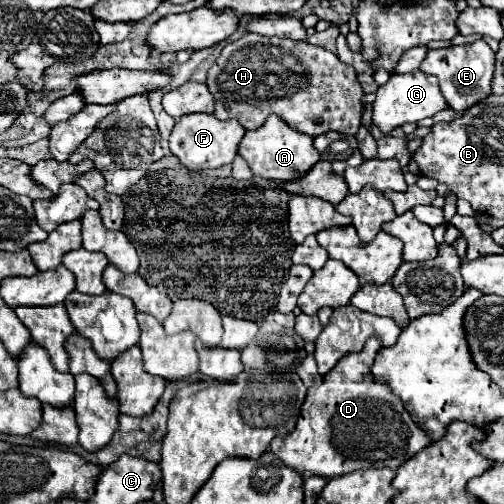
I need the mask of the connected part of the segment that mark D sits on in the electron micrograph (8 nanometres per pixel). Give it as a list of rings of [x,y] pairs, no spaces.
[[[362,352],[346,354],[320,386],[308,388],[298,424],[292,434],[272,440],[272,452],[300,474],[318,474],[336,478],[362,468],[398,470],[406,460],[430,444],[430,438],[412,420],[404,402],[390,386],[374,380],[368,368],[362,368]]]

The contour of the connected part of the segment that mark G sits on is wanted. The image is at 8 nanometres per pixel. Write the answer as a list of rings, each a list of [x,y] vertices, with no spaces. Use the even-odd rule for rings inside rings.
[[[412,70],[406,74],[396,72],[376,92],[376,102],[372,104],[372,122],[384,134],[388,134],[390,130],[394,130],[406,122],[418,122],[418,120],[434,116],[436,112],[442,112],[446,108],[448,108],[446,98],[442,96],[442,92],[438,88],[438,80],[434,76],[428,76],[422,70]]]

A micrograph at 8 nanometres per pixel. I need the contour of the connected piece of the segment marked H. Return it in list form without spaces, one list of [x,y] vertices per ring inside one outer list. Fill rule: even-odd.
[[[244,34],[240,40],[224,46],[222,54],[208,68],[206,86],[212,92],[216,102],[214,116],[218,120],[236,118],[246,130],[260,128],[270,114],[278,114],[294,130],[306,132],[310,136],[320,136],[328,130],[336,130],[342,134],[356,134],[362,124],[360,98],[364,92],[354,74],[354,68],[340,62],[336,54],[324,48],[312,46],[304,40],[262,38],[260,34]]]

